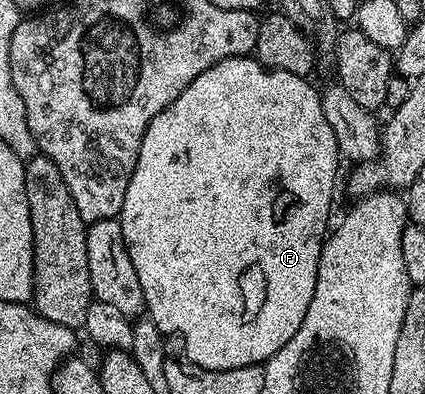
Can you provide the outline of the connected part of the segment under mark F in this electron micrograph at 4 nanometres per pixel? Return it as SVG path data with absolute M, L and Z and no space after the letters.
M247 55L232 61L221 61L214 68L203 71L203 75L199 79L195 79L193 85L187 86L185 93L179 95L179 99L175 103L171 103L167 109L161 112L161 116L153 120L152 125L149 125L145 132L145 142L139 147L137 171L131 175L129 180L129 190L123 199L119 218L123 227L123 239L127 243L127 251L131 255L131 264L135 267L135 275L139 275L139 283L143 287L143 299L148 320L154 321L162 333L180 337L181 344L185 346L185 354L189 356L191 363L204 369L234 369L248 365L261 365L268 361L275 355L275 351L279 351L279 347L283 347L287 343L287 339L291 339L291 335L295 335L297 325L303 323L303 315L307 315L307 307L311 307L311 299L315 295L321 247L325 243L327 230L330 228L329 212L333 209L333 188L337 185L337 161L339 162L335 131L331 131L331 126L327 123L327 115L323 115L323 103L318 86L313 86L311 82L312 80L299 75L289 75L287 71L259 67L258 62Z

